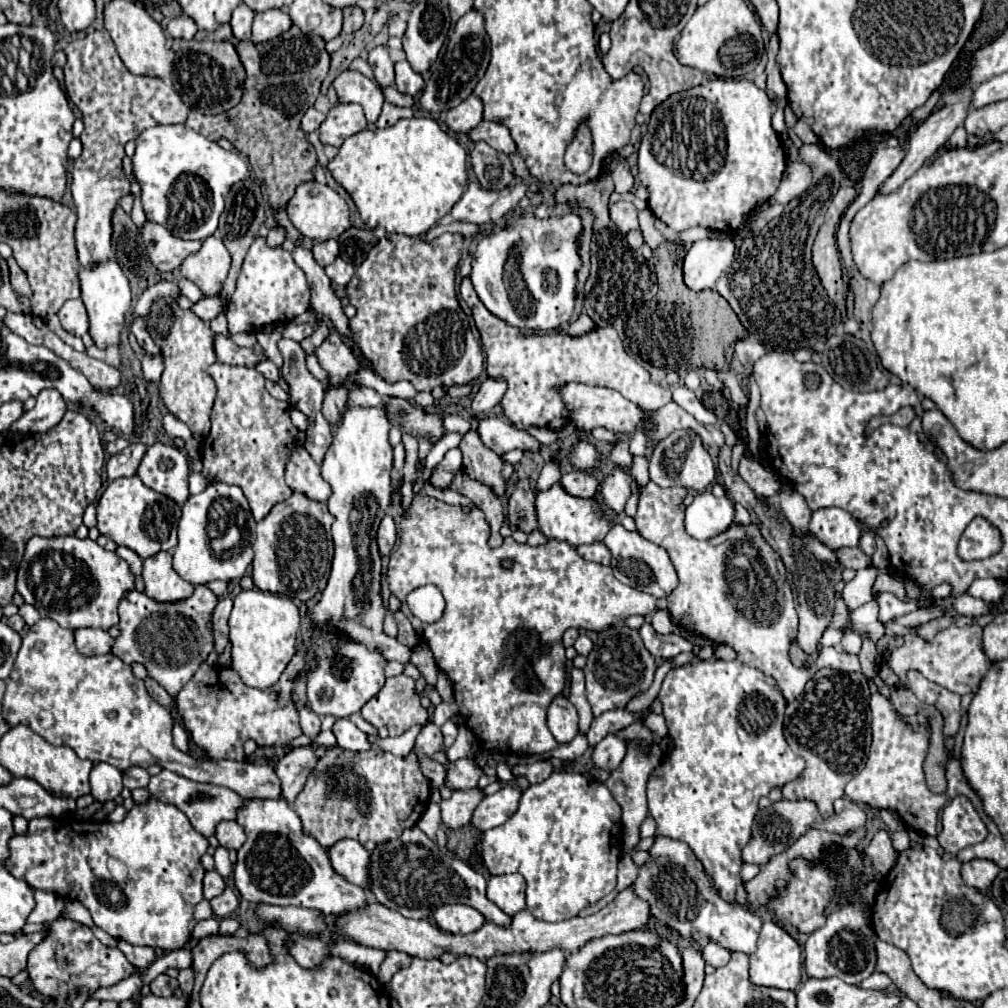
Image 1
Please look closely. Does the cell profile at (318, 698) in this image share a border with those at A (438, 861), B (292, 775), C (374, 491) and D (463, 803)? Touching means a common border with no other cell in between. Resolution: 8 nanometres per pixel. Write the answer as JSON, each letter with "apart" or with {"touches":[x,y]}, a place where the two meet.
{"A":"apart","B":"apart","C":{"touches":[356,640]},"D":"apart"}

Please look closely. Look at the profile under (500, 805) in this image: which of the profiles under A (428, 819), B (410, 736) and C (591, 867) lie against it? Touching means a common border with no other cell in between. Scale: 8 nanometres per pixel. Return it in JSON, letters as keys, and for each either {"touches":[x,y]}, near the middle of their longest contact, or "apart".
{"A":"apart","B":"apart","C":{"touches":[509,817]}}

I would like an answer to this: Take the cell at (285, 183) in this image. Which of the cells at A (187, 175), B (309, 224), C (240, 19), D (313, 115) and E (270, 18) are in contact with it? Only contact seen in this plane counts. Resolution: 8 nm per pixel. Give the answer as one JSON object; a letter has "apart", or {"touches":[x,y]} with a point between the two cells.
{"A":{"touches":[200,132]},"B":{"touches":[295,189]},"C":{"touches":[242,39]},"D":{"touches":[301,119]},"E":{"touches":[271,38]}}

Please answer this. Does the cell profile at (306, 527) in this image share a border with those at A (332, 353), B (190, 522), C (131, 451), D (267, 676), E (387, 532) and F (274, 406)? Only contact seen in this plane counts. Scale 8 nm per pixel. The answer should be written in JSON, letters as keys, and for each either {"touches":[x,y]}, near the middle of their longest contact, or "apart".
{"A":"apart","B":{"touches":[252,543]},"C":"apart","D":{"touches":[276,593]},"E":"apart","F":{"touches":[273,506]}}

